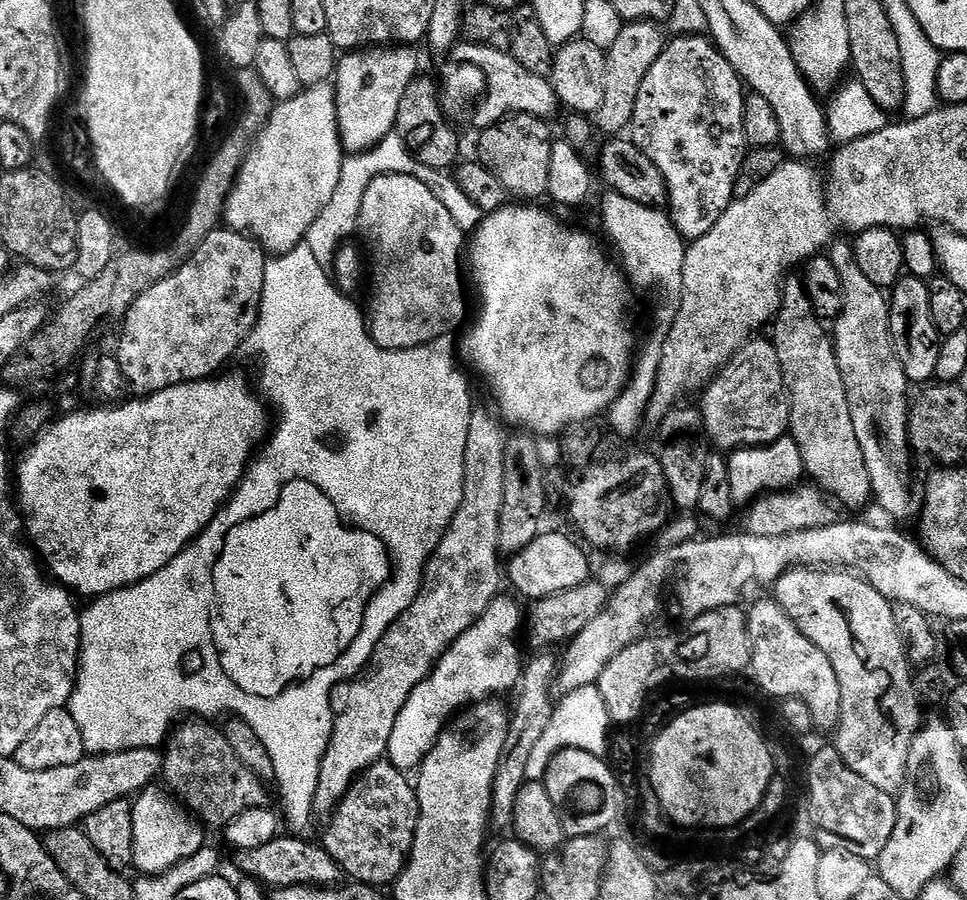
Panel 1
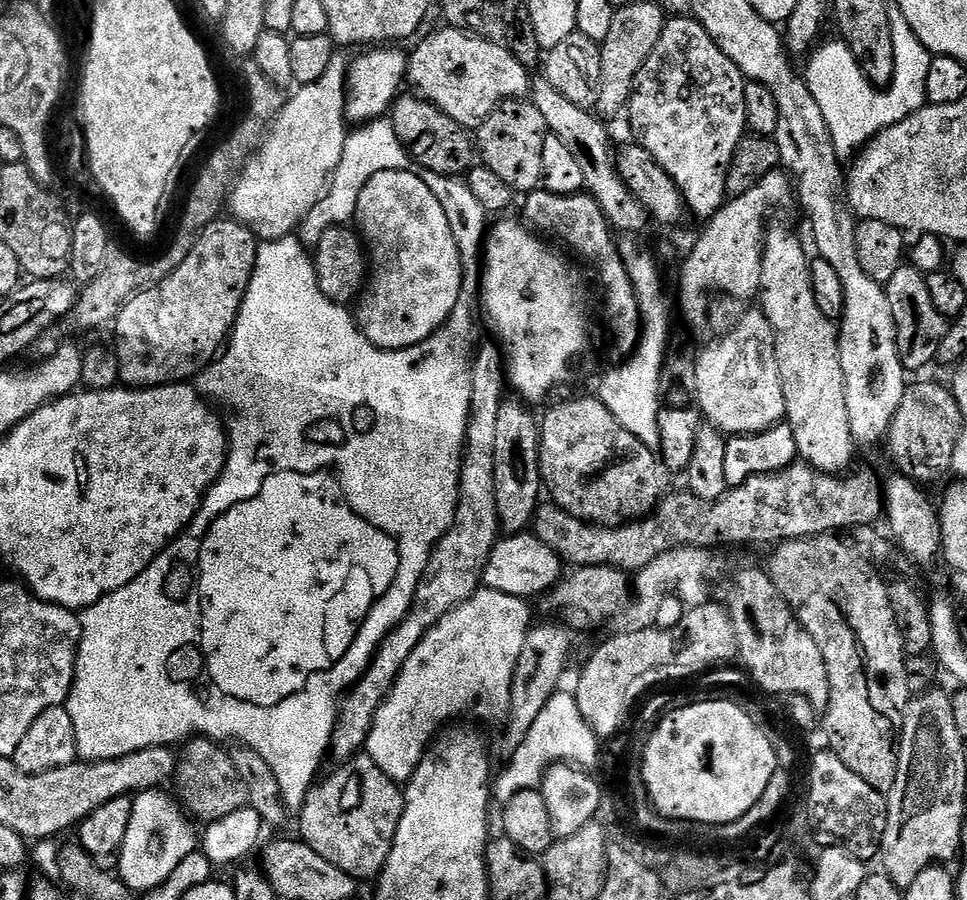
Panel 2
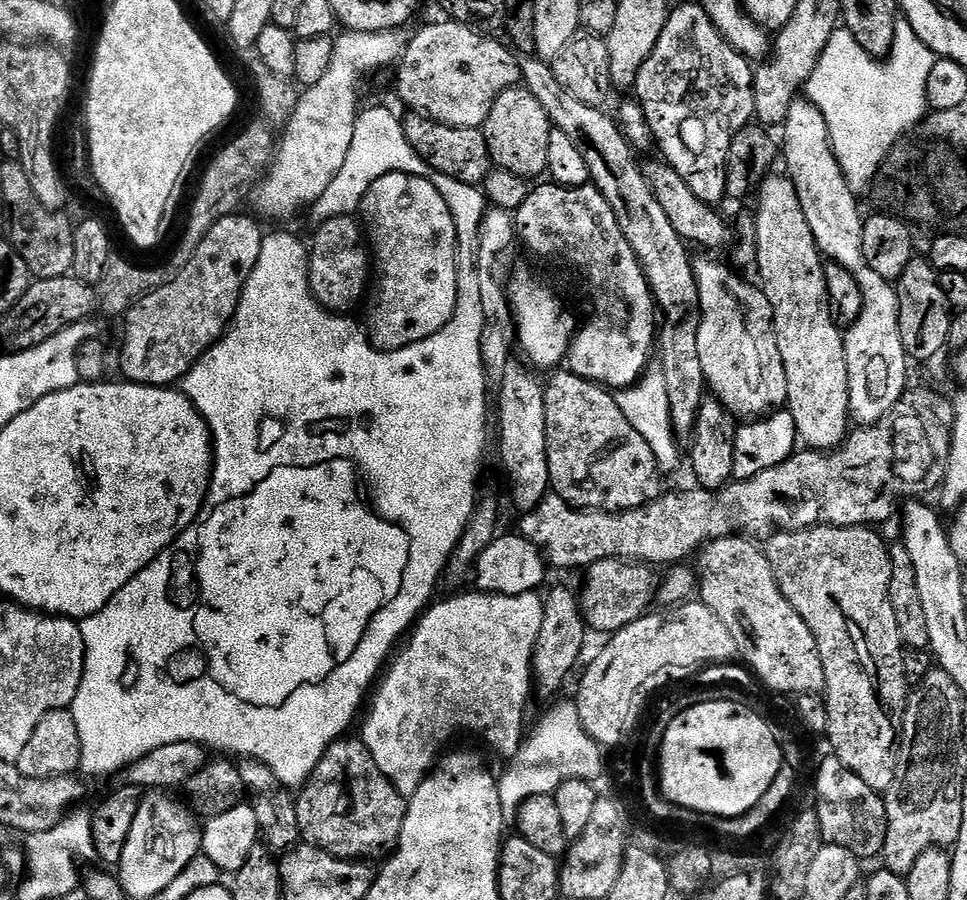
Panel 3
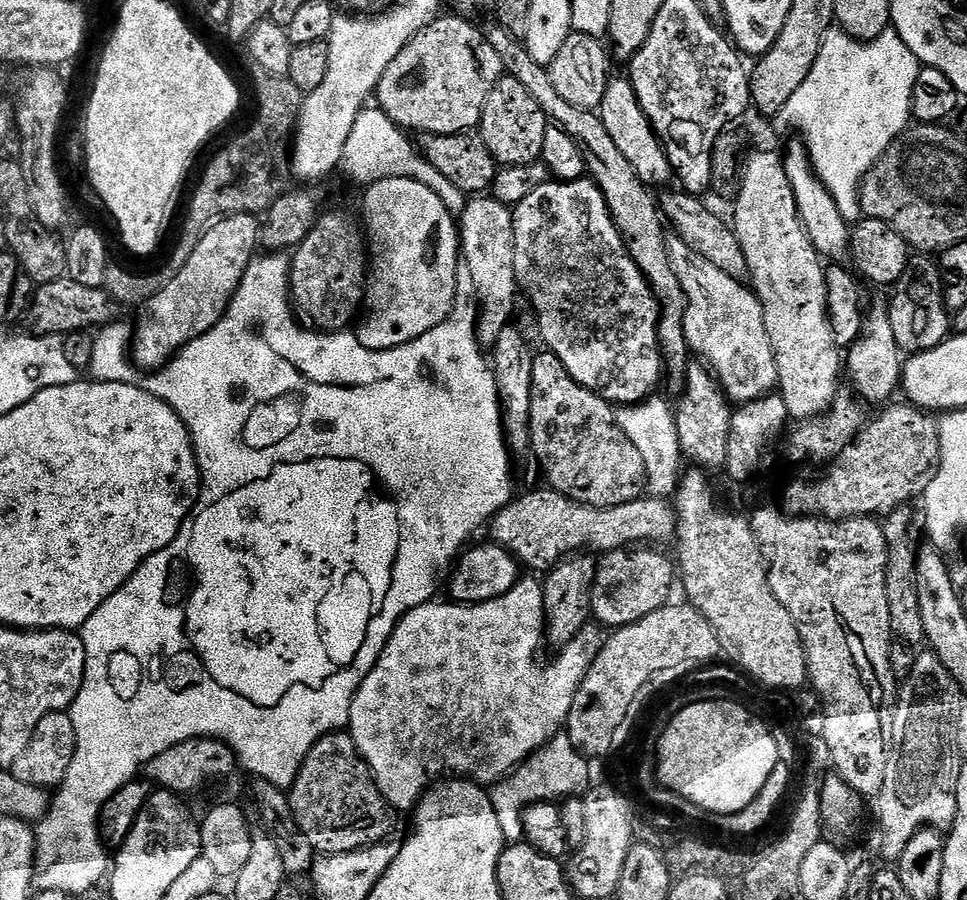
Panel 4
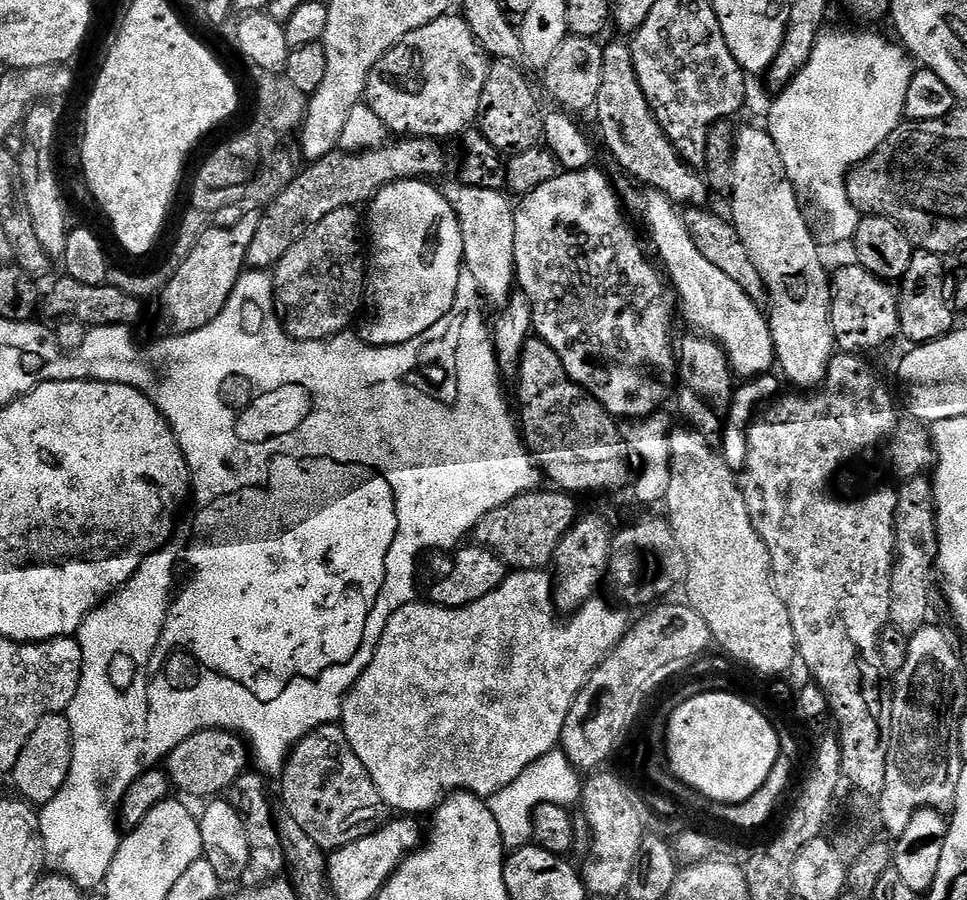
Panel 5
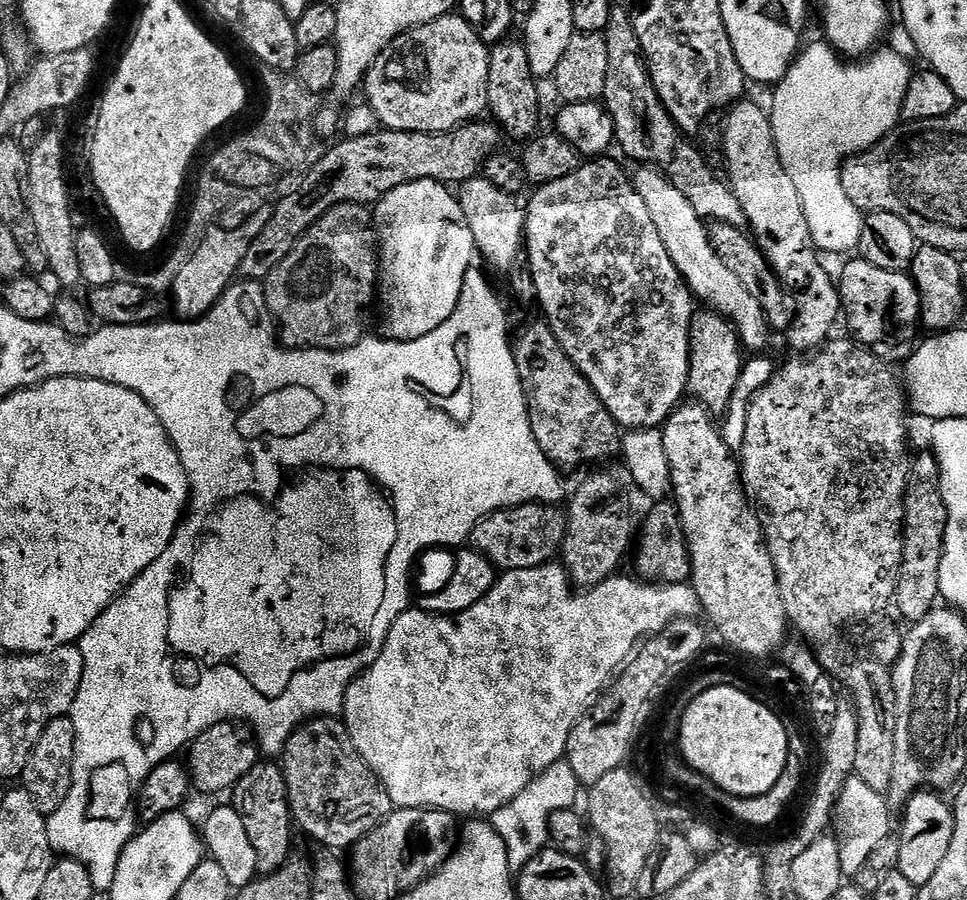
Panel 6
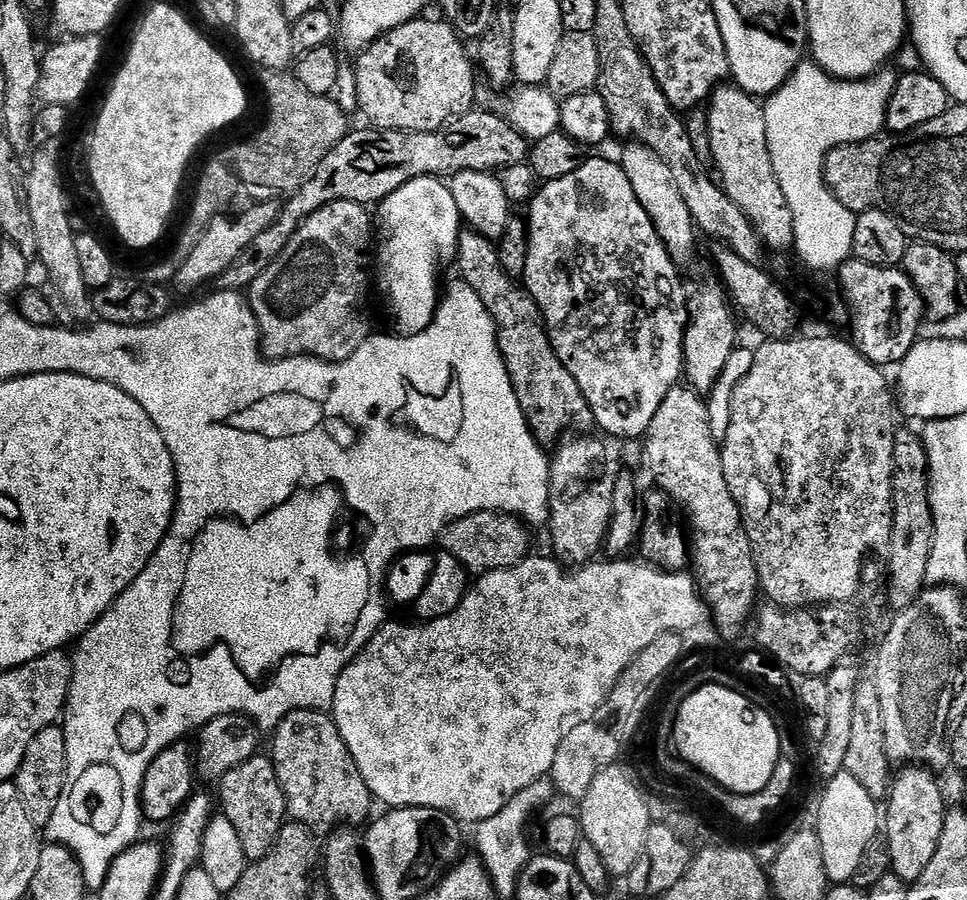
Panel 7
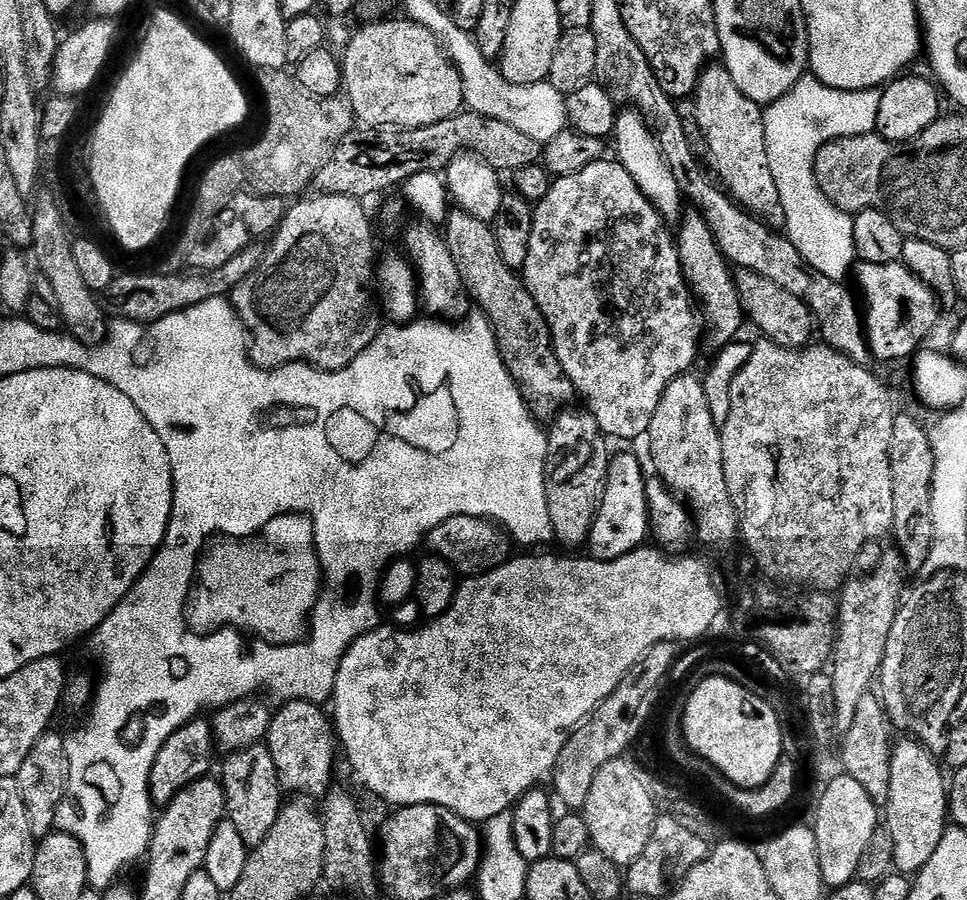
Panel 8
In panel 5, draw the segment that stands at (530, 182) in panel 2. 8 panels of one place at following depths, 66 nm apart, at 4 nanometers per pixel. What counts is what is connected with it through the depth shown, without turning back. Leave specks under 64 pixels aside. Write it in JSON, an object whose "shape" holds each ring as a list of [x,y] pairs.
{"shape":[[[493,61],[488,69],[488,77],[480,99],[478,129],[490,146],[501,154],[520,154],[527,148],[535,149],[542,140],[542,116],[536,113],[536,100],[532,97],[532,88],[528,80],[516,69],[513,61]]]}

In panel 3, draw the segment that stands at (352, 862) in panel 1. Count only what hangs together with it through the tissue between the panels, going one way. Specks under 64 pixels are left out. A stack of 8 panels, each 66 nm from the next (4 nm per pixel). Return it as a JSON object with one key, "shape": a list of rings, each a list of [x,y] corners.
{"shape":[[[338,739],[328,747],[307,784],[299,789],[295,797],[297,822],[301,837],[315,848],[329,852],[339,860],[372,862],[375,856],[387,857],[399,844],[408,805],[405,796],[384,777],[382,770],[378,770],[363,739],[348,739]]]}

